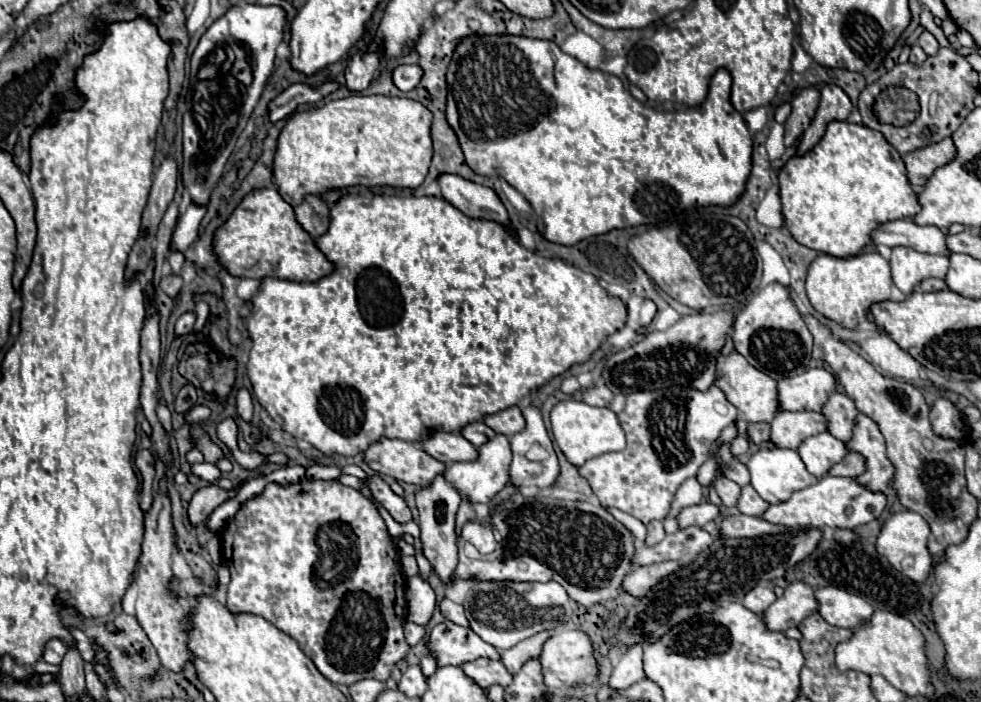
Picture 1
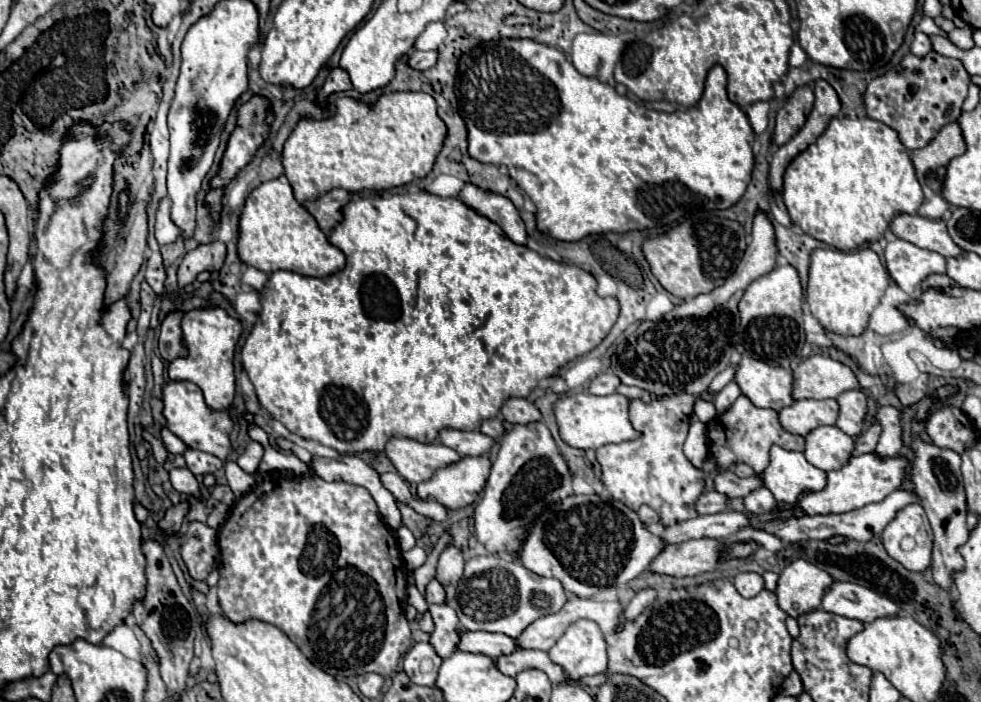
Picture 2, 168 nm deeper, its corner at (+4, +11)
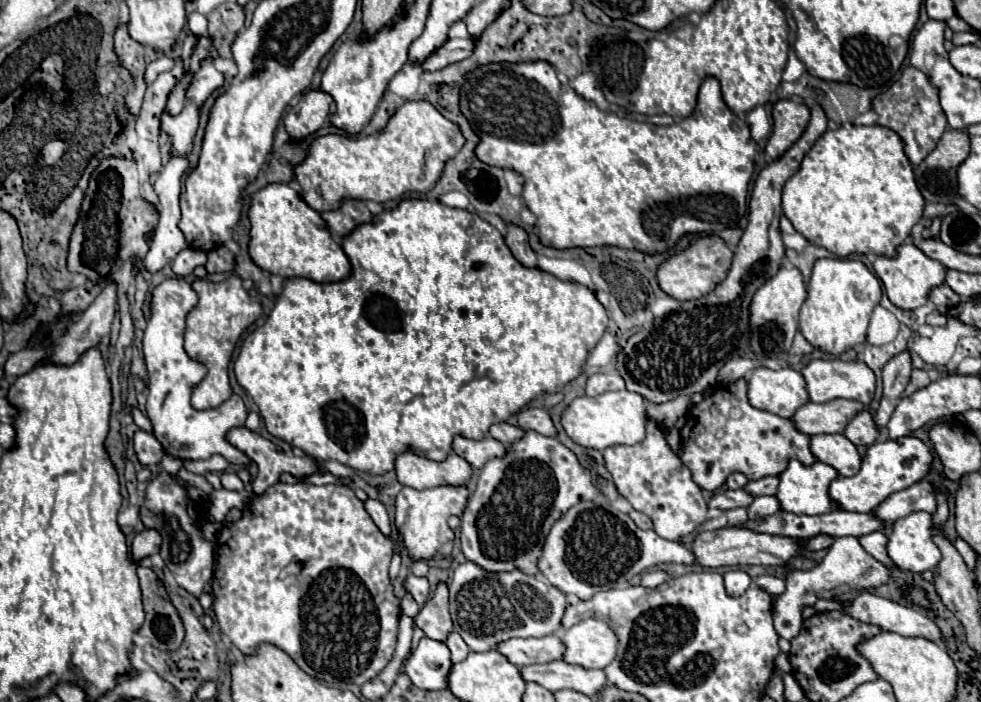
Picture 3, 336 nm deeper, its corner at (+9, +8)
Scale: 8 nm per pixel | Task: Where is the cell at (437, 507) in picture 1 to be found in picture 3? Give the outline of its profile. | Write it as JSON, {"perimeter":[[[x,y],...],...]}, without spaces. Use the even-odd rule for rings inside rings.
{"perimeter":[[[438,582],[432,600],[420,608],[420,612],[414,620],[416,620],[416,626],[420,630],[424,630],[424,634],[428,638],[440,640],[440,642],[446,640],[448,632],[452,630],[452,618],[448,612],[448,584],[446,582]]]}

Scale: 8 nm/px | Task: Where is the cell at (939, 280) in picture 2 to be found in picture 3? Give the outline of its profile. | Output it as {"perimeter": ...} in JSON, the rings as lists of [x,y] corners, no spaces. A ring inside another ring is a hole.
{"perimeter":[[[942,284],[942,286],[932,288],[932,292],[930,292],[930,300],[936,304],[938,310],[944,310],[944,312],[946,312],[948,306],[956,306],[962,298],[960,298],[950,286]]]}

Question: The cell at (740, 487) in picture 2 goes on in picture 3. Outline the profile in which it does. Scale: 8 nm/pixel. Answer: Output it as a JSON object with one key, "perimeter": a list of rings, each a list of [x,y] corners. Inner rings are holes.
{"perimeter":[[[766,476],[760,480],[750,480],[744,486],[744,492],[752,494],[752,496],[764,496],[764,494],[776,494],[776,476]]]}

